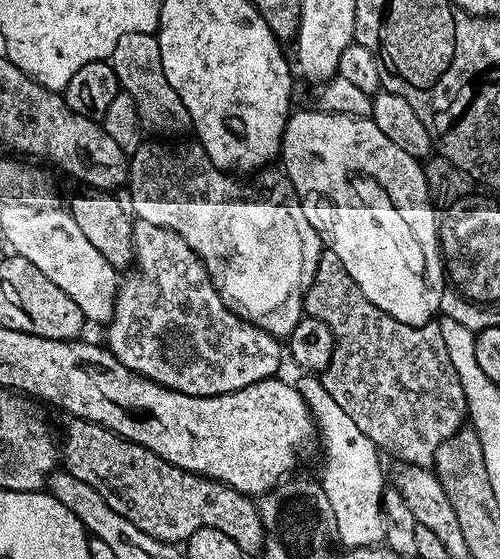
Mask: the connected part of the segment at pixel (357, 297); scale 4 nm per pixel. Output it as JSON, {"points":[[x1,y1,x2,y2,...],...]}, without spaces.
{"points":[[324,249,321,253,312,284,305,293,305,314,322,320,334,332,333,355,329,366,320,373,321,383,334,398,335,404,351,416,363,436,370,438,382,451,390,450,402,463,410,466,434,465,434,454,444,441,455,436,467,418,463,384,447,356,442,333,436,321,421,326,403,324,387,312,375,308,363,297,362,290,335,252]]}

